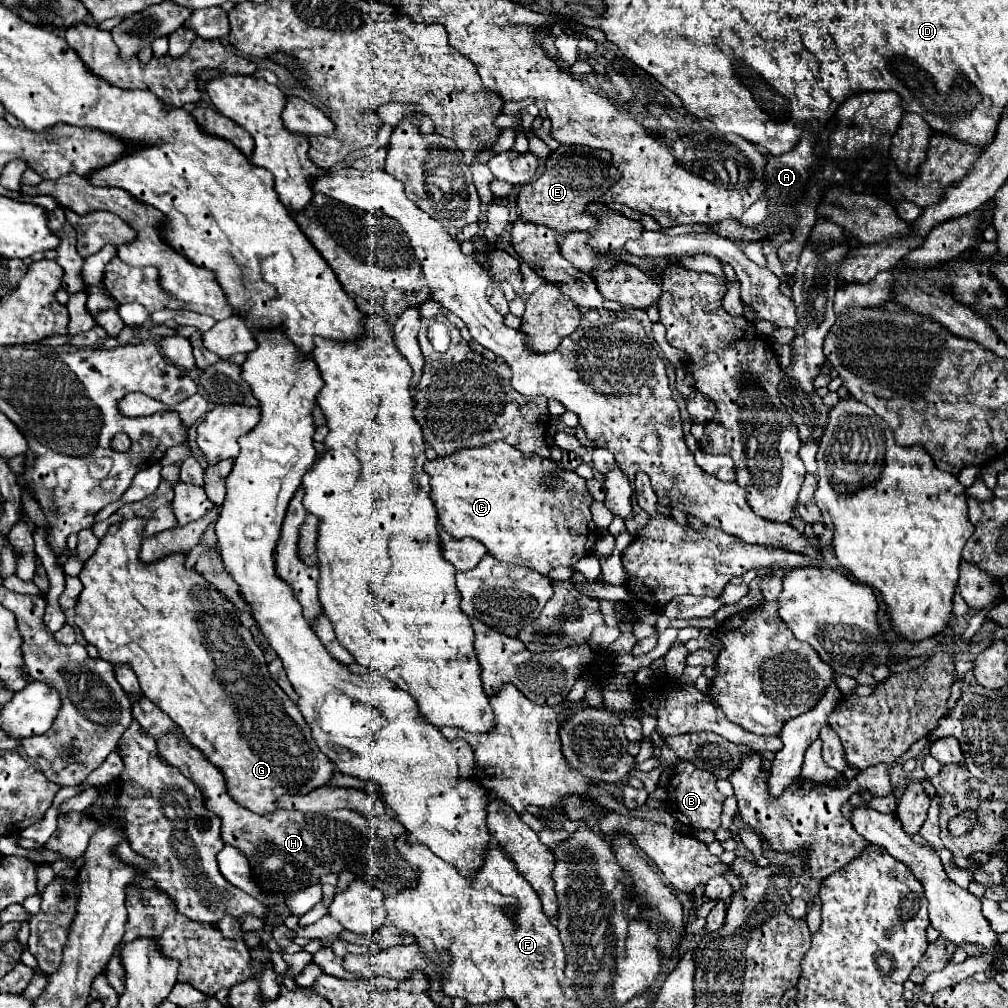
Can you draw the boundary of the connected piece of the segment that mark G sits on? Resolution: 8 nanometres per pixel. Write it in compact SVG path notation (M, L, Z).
M139 516L123 520L119 524L113 524L113 528L109 528L109 532L99 540L99 548L95 550L95 554L83 564L83 570L79 574L79 580L83 584L83 590L77 598L75 604L75 624L79 626L83 638L93 644L99 650L99 658L111 662L111 664L129 664L141 684L141 690L145 692L145 696L159 706L185 734L185 738L203 752L203 756L215 764L217 768L223 770L225 778L227 778L227 786L229 786L229 794L233 796L233 800L237 800L241 806L253 810L253 812L273 812L275 808L275 800L283 794L305 794L311 792L313 788L325 786L329 776L333 774L333 764L329 762L329 758L317 748L315 740L311 738L311 730L309 724L305 722L305 718L301 716L297 704L293 700L289 700L289 696L275 684L275 680L269 676L267 672L267 662L265 656L261 652L261 648L255 644L251 630L245 628L239 620L239 612L237 608L233 608L233 602L225 596L221 596L221 592L217 588L213 588L213 584L209 584L205 580L205 576L201 576L197 572L197 568L187 568L187 554L185 552L175 552L169 554L157 562L149 562L143 564L139 560L139 548L143 542L143 530L145 530L145 520L141 520Z

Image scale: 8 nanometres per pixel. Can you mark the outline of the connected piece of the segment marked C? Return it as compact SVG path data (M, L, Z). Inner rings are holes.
M493 442L493 444L487 444L487 446L481 446L481 448L469 448L469 450L461 450L461 452L453 452L453 456L443 456L443 458L435 458L435 460L427 460L425 462L425 472L431 476L431 498L437 506L437 512L439 512L439 522L443 526L445 532L449 532L453 538L475 538L479 542L485 544L485 548L489 550L491 556L495 556L497 560L503 560L503 562L511 562L511 564L517 564L517 566L527 566L527 568L533 568L537 570L539 574L547 576L553 568L557 566L573 566L579 558L587 556L593 552L593 546L597 542L597 526L595 522L591 520L591 512L589 512L589 506L593 504L593 498L585 486L585 480L573 472L573 470L565 470L559 462L551 460L551 458L541 458L541 456L529 456L529 454L523 454L519 450L515 450L513 446L505 444L505 442Z

